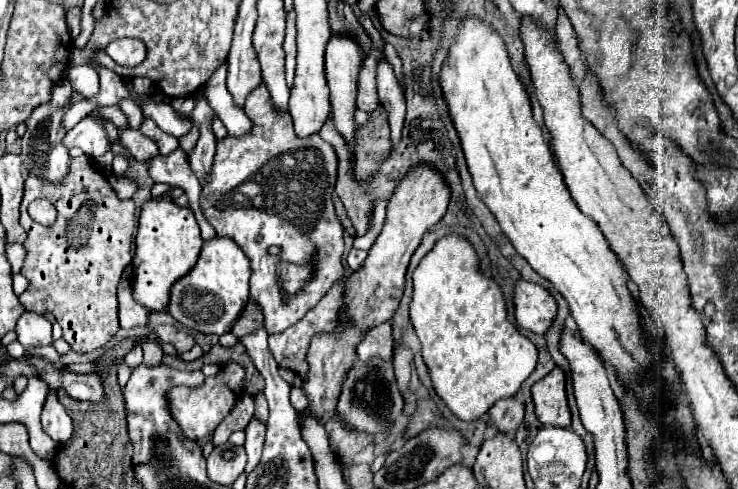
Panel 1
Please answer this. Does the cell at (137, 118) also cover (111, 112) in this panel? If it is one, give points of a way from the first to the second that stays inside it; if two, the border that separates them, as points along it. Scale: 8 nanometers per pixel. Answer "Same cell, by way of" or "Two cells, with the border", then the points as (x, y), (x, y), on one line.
Two cells, with the border (119, 105), (119, 109), (126, 115), (128, 121), (128, 129)

